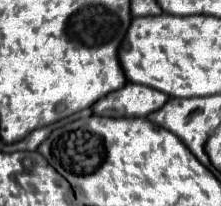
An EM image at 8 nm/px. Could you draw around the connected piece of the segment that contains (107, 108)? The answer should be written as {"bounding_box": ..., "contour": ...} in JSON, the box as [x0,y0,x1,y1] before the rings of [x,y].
{"bounding_box":[94,83,170,117],"contour":[[[126,83],[126,87],[106,95],[94,103],[94,113],[102,117],[148,117],[152,111],[164,107],[170,97],[146,85]]]}

